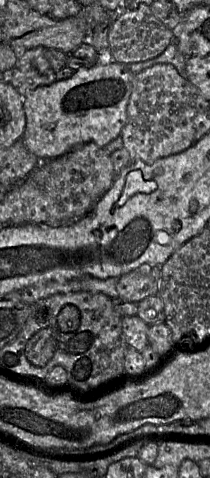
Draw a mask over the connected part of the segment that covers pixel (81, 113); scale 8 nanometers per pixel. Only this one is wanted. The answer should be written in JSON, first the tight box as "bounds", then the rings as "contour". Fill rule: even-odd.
{"bounds":[21,60,134,161],"contour":[[[105,60],[80,69],[66,80],[38,87],[23,97],[26,126],[21,142],[40,161],[59,158],[70,150],[95,143],[105,147],[120,136],[127,120],[134,73],[122,64]]]}

